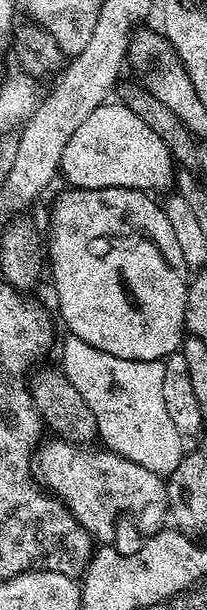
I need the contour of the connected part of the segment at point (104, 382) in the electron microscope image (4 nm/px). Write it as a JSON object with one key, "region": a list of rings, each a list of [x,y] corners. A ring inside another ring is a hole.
{"region":[[[66,334],[64,338],[61,370],[95,414],[100,442],[149,472],[168,477],[185,454],[185,437],[172,424],[164,404],[164,362],[131,361],[103,353],[74,335]]]}

